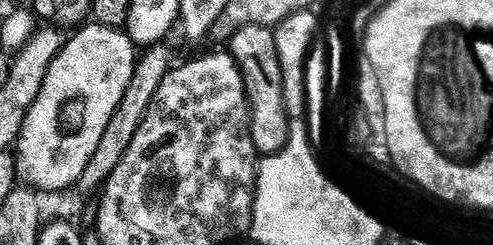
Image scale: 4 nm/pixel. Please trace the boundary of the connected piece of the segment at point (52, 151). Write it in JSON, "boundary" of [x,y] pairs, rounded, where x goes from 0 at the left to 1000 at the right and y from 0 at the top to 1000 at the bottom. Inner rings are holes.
{"boundary":[[[176,90],[152,131],[158,135],[132,167],[126,200],[120,204],[110,249],[101,261],[79,392],[55,441],[53,473],[41,494],[32,576],[34,731],[47,755],[67,771],[99,776],[116,792],[140,771],[158,739],[168,694],[178,682],[183,649],[195,629],[205,567],[211,563],[213,535],[219,531],[221,502],[227,498],[229,482],[229,473],[219,473],[215,449],[195,457],[195,490],[183,490],[174,506],[174,531],[154,555],[154,580],[150,580],[150,563],[138,563],[134,571],[138,604],[118,604],[118,596],[126,596],[122,563],[134,563],[134,555],[118,555],[118,531],[126,522],[118,424],[130,424],[134,400],[142,416],[150,416],[150,392],[146,392],[150,343],[142,343],[142,335],[122,343],[122,327],[130,327],[130,310],[138,310],[138,302],[142,302],[138,318],[150,318],[150,286],[158,278],[158,286],[166,286],[162,302],[174,302],[174,286],[178,286],[178,327],[187,343],[195,343],[195,310],[215,302],[215,310],[223,310],[219,343],[227,359],[227,310],[231,310],[231,384],[239,376],[235,335],[243,335],[243,376],[256,376],[284,233],[276,208],[276,184],[245,110]],[[191,237],[215,237],[215,253],[203,253],[203,245],[191,253]],[[114,571],[122,588],[114,588]]]}

